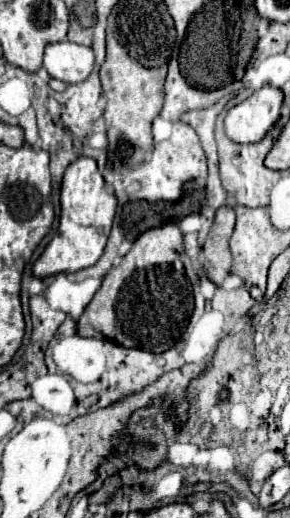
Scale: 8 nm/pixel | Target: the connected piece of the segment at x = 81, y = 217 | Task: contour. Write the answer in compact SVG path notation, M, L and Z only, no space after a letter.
M78 157L66 167L62 189L60 189L60 225L52 241L46 245L44 253L32 265L32 273L36 277L48 277L58 273L72 273L94 265L104 253L106 239L110 235L116 197L112 187L104 181L98 165L92 157Z

